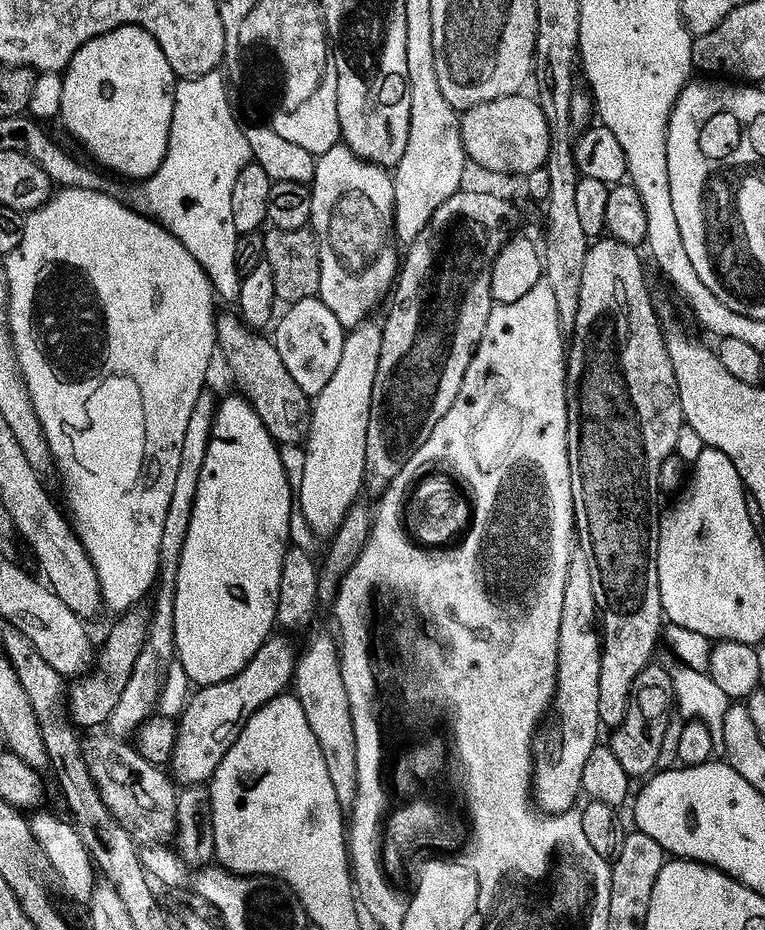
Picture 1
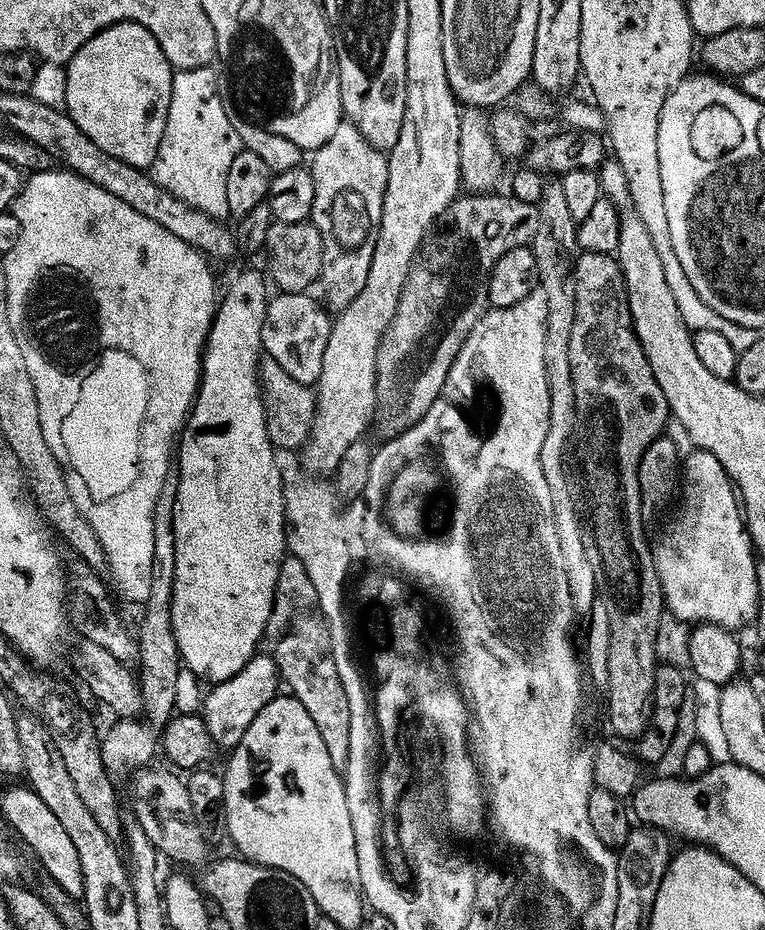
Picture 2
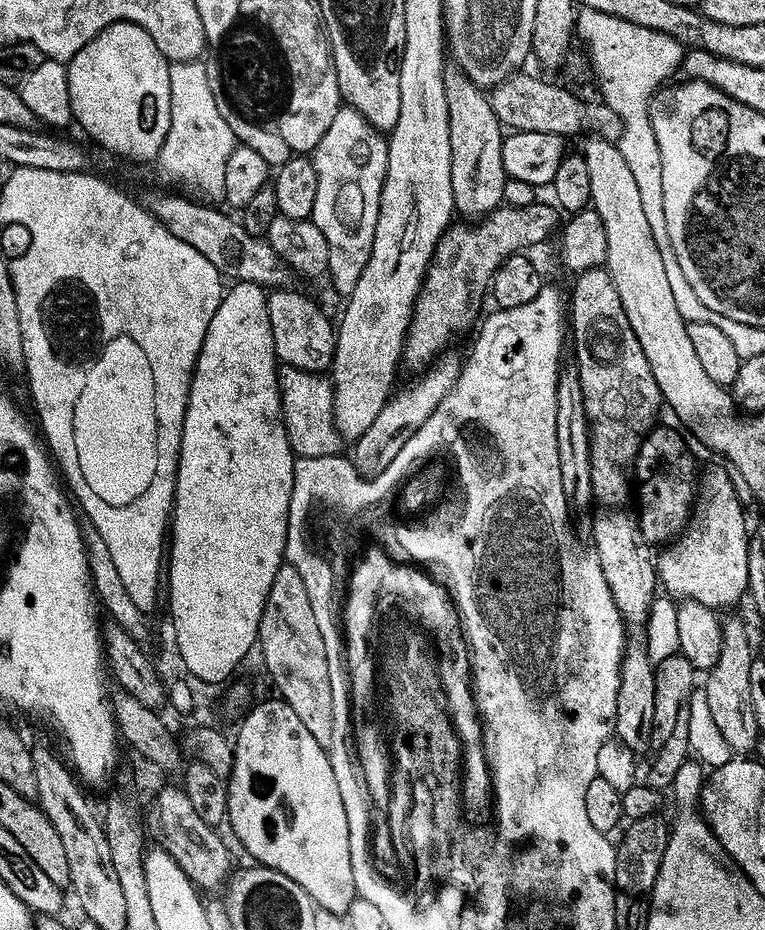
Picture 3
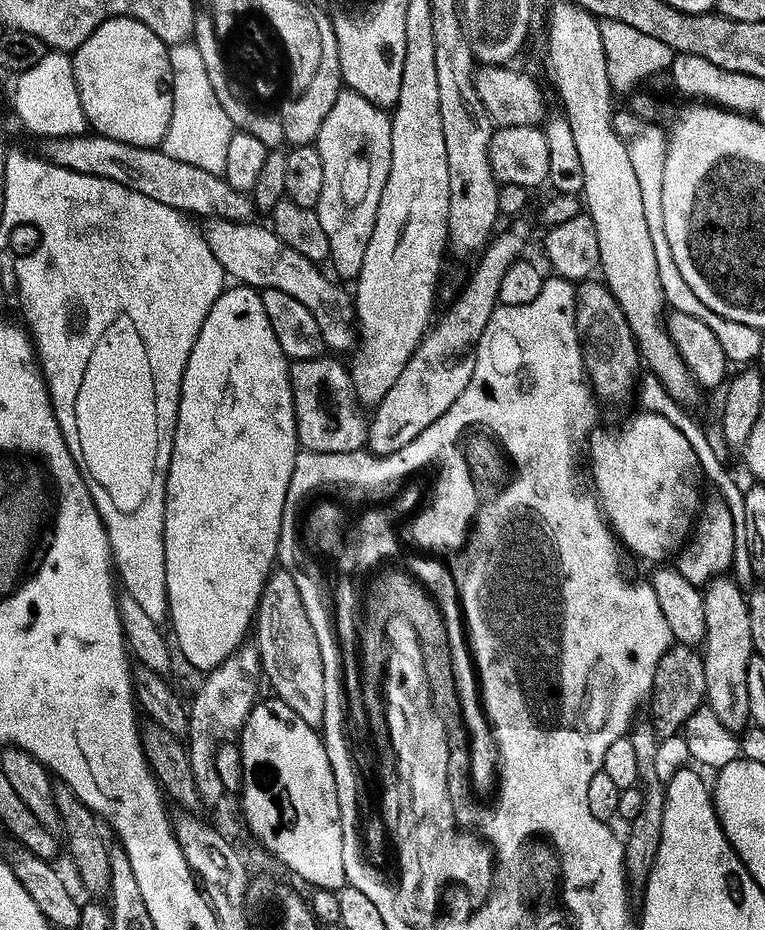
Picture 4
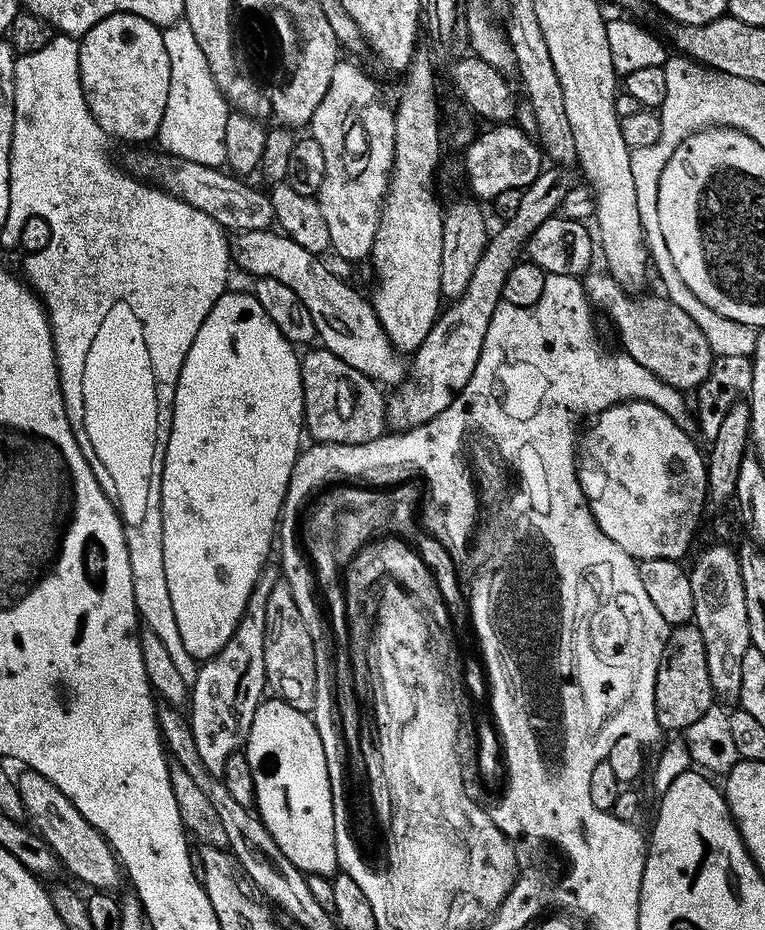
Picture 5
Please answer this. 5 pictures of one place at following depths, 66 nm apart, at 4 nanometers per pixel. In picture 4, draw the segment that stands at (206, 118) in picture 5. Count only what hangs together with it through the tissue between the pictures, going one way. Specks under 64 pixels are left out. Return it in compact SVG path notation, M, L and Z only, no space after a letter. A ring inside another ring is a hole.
M192 42L171 45L168 57L172 63L172 113L162 149L170 158L180 162L217 174L223 173L226 146L230 146L234 129L230 118L226 118L226 110L222 110L222 102L218 102L214 94L214 86L210 86L206 62L202 62L202 54L198 54Z

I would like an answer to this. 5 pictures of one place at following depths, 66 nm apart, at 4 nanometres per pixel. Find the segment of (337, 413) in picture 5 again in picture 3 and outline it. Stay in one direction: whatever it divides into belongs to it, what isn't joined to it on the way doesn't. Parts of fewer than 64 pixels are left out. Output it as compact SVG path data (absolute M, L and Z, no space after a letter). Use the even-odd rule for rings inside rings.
M285 367L280 378L280 415L293 453L305 461L323 461L341 451L342 437L334 418L334 393L327 375Z

